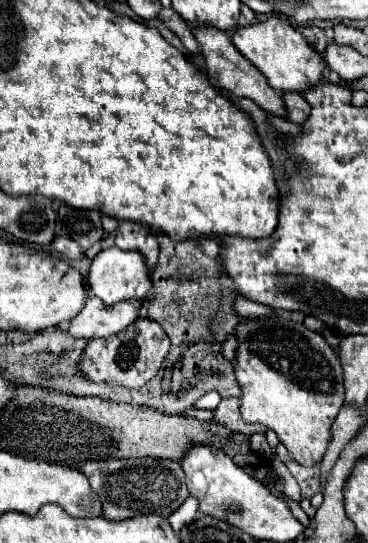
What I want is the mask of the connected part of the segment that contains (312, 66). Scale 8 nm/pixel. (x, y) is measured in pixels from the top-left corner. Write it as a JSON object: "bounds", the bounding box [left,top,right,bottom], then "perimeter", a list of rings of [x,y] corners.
{"bounds":[232,16,324,92],"perimeter":[[[274,16],[264,22],[238,28],[232,36],[232,42],[242,52],[242,56],[246,56],[268,78],[270,86],[278,92],[306,92],[316,84],[324,82],[324,56],[320,56],[314,46],[282,18]]]}

